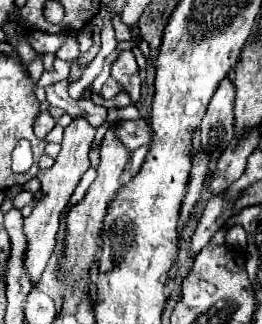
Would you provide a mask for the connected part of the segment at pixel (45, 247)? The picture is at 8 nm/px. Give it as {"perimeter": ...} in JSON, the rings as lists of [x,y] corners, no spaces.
{"perimeter":[[[81,116],[73,118],[73,122],[65,128],[63,142],[61,142],[61,152],[55,158],[55,164],[49,170],[41,170],[37,174],[43,194],[41,194],[39,202],[35,204],[33,212],[23,222],[23,232],[25,232],[25,238],[27,238],[25,272],[27,272],[27,276],[29,276],[33,286],[39,284],[41,274],[43,274],[43,270],[47,266],[47,260],[51,258],[51,254],[55,250],[55,236],[57,236],[57,230],[59,230],[59,214],[69,204],[69,198],[71,198],[75,186],[79,184],[79,180],[85,174],[85,170],[89,168],[87,154],[89,154],[89,146],[93,142],[93,138],[95,138],[95,128]]]}

